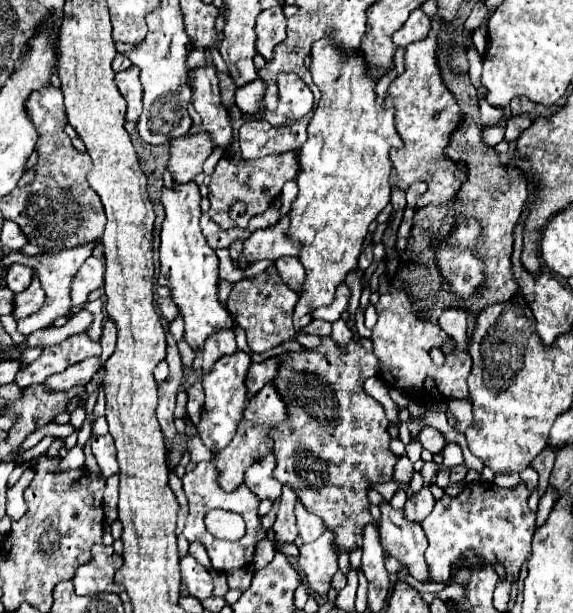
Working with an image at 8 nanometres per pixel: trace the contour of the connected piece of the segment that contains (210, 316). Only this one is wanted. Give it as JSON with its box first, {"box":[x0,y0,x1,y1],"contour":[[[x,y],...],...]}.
{"box":[158,181,232,349],"contour":[[[194,181],[176,183],[162,189],[162,205],[166,209],[166,219],[162,223],[162,243],[160,243],[160,279],[158,285],[172,289],[172,301],[180,307],[186,323],[184,337],[192,349],[202,347],[204,339],[218,329],[232,329],[232,315],[218,301],[218,257],[208,245],[202,229],[198,225],[202,217],[200,209],[200,189]]]}

